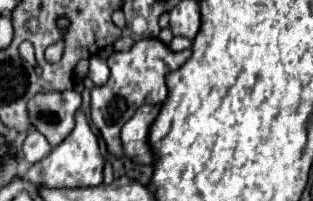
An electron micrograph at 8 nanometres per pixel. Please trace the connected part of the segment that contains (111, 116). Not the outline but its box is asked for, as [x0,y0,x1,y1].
[91,39,191,155]

